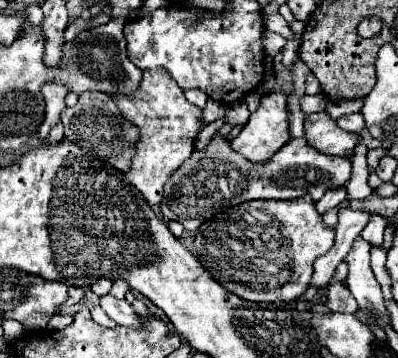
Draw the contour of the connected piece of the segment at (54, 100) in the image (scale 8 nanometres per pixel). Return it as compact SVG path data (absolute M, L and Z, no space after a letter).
M47 83L47 85L43 85L41 91L43 91L43 97L45 97L47 109L45 109L45 121L39 127L39 137L45 139L49 135L49 131L59 123L59 115L65 109L67 87L55 85L55 83Z

